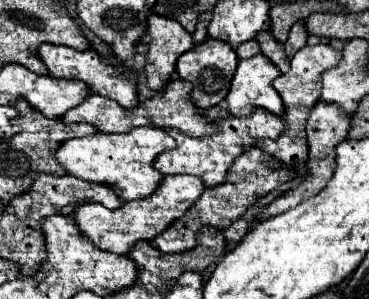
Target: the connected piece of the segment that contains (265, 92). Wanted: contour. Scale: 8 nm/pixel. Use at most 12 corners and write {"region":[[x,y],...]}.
{"region":[[261,53],[239,61],[227,107],[281,117],[279,69]]}

